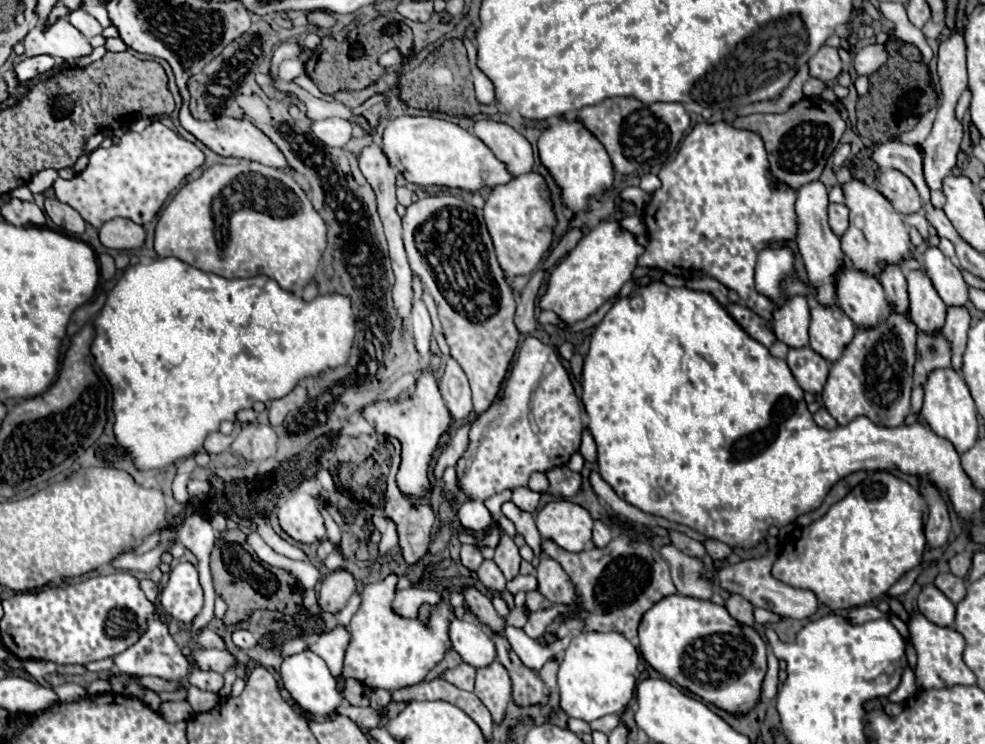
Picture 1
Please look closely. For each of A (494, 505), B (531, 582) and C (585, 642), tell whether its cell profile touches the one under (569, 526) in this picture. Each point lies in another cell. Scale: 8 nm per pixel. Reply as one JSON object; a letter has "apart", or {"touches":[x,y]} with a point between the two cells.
{"A":"apart","B":"apart","C":"apart"}

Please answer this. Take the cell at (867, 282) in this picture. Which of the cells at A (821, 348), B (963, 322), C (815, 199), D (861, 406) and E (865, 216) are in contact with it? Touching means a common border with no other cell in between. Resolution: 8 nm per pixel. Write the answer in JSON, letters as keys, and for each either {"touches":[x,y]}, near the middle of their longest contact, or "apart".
{"A":{"touches":[847,314]},"B":"apart","C":{"touches":[833,281]},"D":{"touches":[878,322]},"E":{"touches":[860,268]}}

